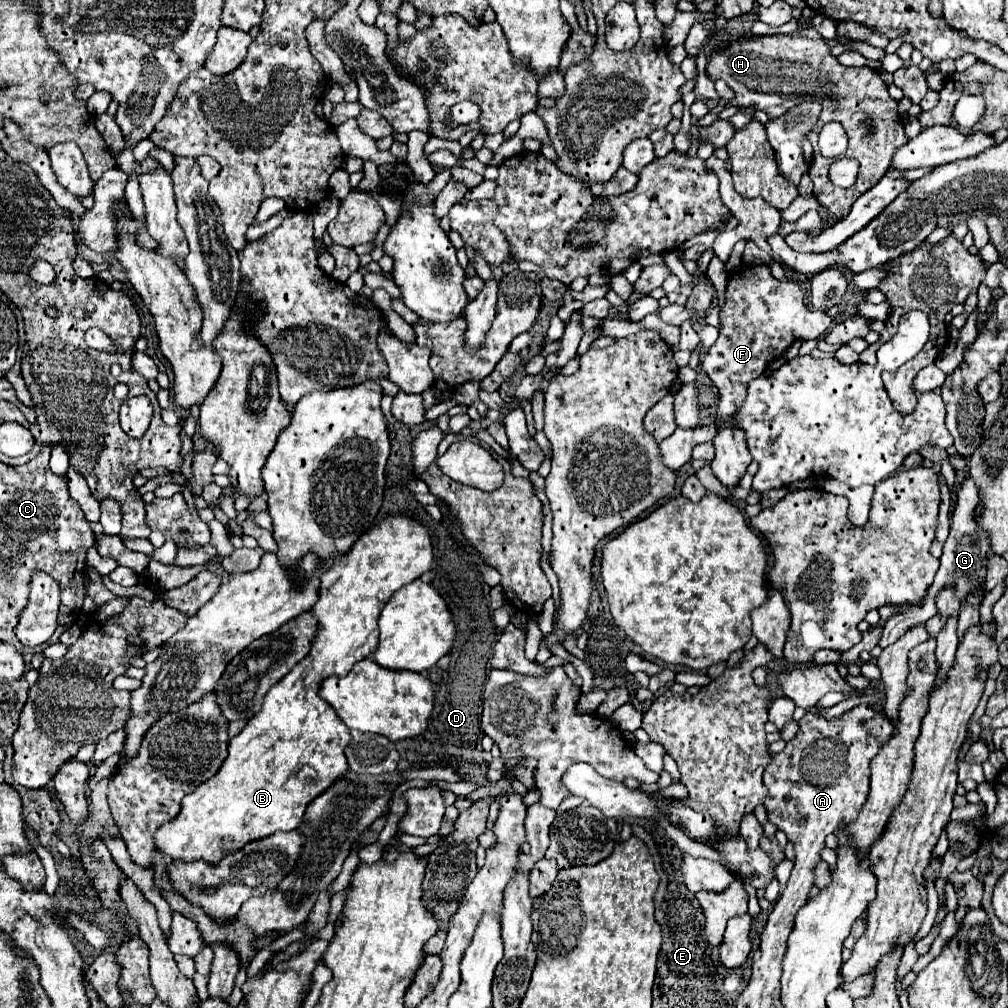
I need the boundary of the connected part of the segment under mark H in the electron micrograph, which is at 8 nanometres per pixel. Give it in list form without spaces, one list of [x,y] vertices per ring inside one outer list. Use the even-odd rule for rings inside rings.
[[[802,29],[790,35],[764,35],[764,37],[742,37],[730,43],[724,49],[714,49],[710,61],[706,65],[706,75],[716,81],[722,79],[734,91],[732,101],[726,107],[756,107],[764,109],[770,117],[780,117],[782,111],[802,103],[804,99],[816,99],[824,103],[822,115],[816,127],[810,131],[808,139],[812,143],[814,161],[810,165],[810,179],[814,183],[814,197],[828,209],[828,219],[838,215],[848,215],[852,203],[876,185],[884,173],[888,171],[890,159],[894,151],[906,143],[904,123],[898,115],[898,103],[888,95],[886,83],[880,75],[870,67],[846,67],[830,53],[830,45],[826,39],[814,29]],[[870,119],[874,123],[874,135],[868,135],[860,123]],[[838,121],[848,133],[848,151],[846,155],[856,157],[860,163],[858,185],[850,189],[840,189],[830,183],[828,169],[832,165],[830,159],[824,159],[818,151],[818,131],[830,123]]]

